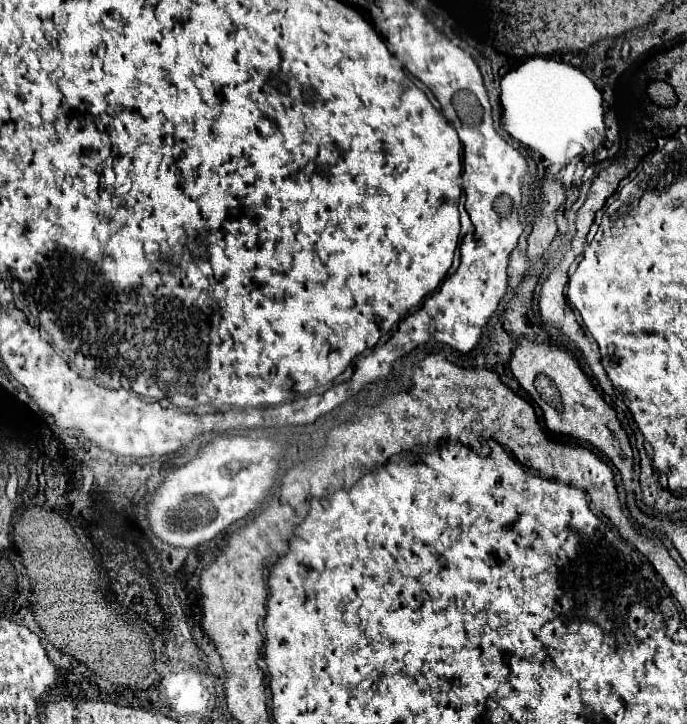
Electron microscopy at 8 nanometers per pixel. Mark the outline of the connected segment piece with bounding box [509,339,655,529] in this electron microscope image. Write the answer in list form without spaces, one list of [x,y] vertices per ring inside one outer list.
[[[521,339],[511,357],[511,371],[521,387],[531,395],[531,399],[543,409],[545,425],[551,433],[587,441],[595,449],[599,449],[605,457],[613,461],[623,477],[623,487],[627,493],[627,509],[635,521],[639,521],[647,529],[655,529],[655,521],[641,513],[635,499],[635,479],[633,479],[633,449],[629,439],[617,421],[615,411],[603,401],[603,397],[593,389],[589,377],[579,369],[575,357],[557,345],[541,345]]]

